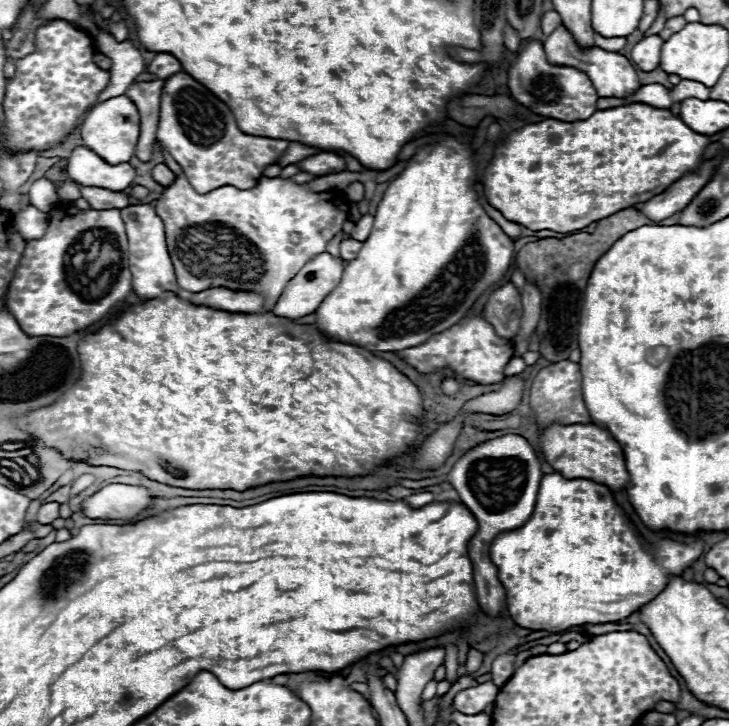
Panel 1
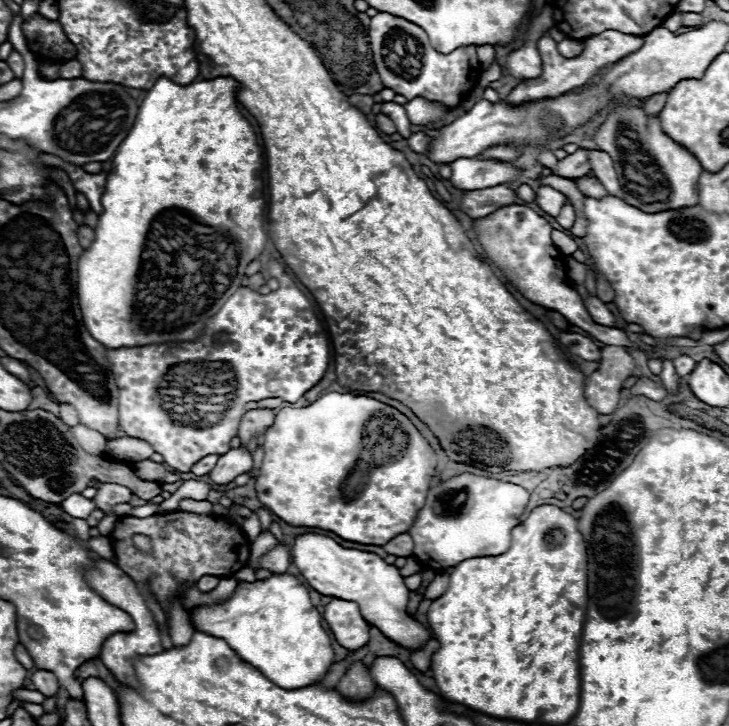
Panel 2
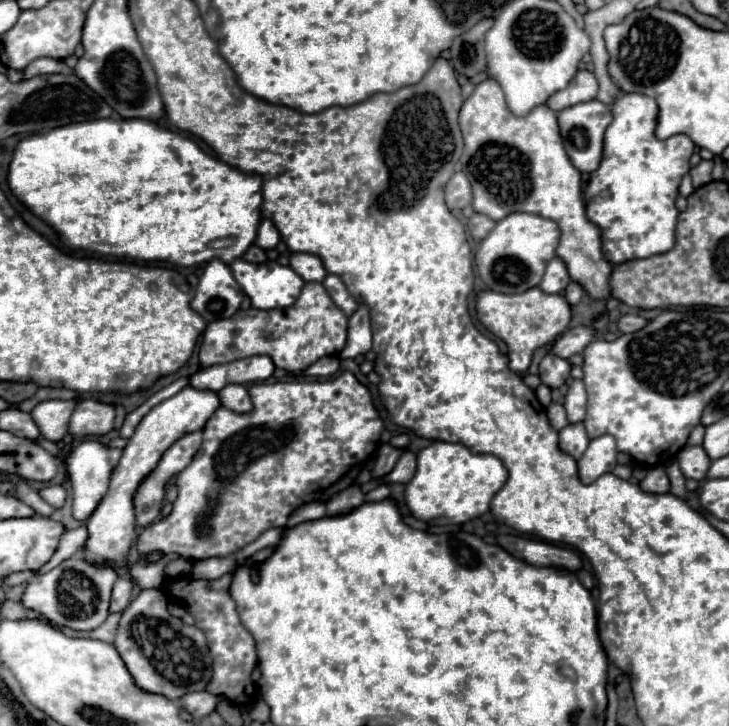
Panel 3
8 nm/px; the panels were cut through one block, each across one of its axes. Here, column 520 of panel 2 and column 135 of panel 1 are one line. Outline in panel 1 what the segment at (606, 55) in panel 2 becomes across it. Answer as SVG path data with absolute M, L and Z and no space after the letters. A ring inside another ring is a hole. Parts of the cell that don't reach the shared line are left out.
M163 80L134 82L126 90L126 96L132 98L134 104L140 110L142 126L140 126L140 140L138 140L138 146L136 146L136 156L144 162L150 160L152 152L154 152L163 86Z

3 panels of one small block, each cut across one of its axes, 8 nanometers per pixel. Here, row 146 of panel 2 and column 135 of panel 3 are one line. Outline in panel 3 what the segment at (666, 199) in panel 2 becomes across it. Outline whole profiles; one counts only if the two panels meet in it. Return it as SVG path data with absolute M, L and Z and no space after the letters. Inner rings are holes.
M142 590L122 612L114 648L124 660L136 686L144 692L178 700L184 694L204 690L210 680L212 658L206 646L206 636L196 626L186 626L180 618L170 616L166 596L160 590Z

